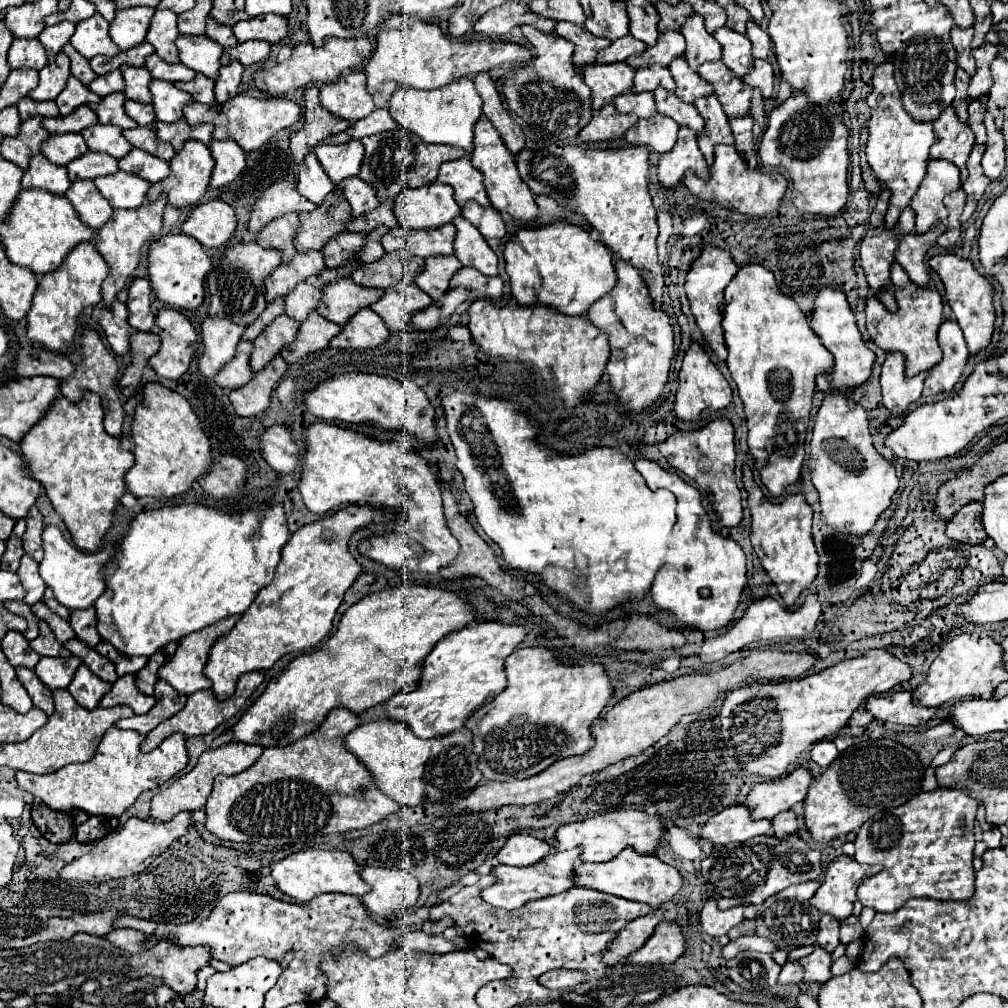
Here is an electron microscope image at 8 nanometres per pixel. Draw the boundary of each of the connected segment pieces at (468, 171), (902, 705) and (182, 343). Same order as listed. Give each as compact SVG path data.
M467 155L455 161L443 163L439 169L437 181L447 183L455 189L455 201L461 207L471 199L475 199L481 205L489 205L489 199L483 187L483 175L471 165L471 159Z
M901 691L893 695L873 695L865 701L865 709L879 721L889 721L897 725L921 723L909 691Z
M169 307L157 311L155 327L161 337L161 347L149 359L149 365L165 379L179 379L189 369L191 357L199 347L197 333L183 313Z

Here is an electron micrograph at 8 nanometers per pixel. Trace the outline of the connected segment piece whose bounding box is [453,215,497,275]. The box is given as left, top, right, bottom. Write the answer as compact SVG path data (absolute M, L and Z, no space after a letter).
M457 215L453 223L457 227L457 237L455 237L455 247L453 247L455 257L465 267L475 267L483 275L497 275L497 255L491 247L487 247L479 231L461 215Z

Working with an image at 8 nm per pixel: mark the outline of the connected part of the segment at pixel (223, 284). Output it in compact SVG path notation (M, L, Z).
M255 241L237 243L225 251L217 265L209 271L209 315L225 315L239 325L253 323L265 309L265 287L263 279L281 265L281 251L263 249Z

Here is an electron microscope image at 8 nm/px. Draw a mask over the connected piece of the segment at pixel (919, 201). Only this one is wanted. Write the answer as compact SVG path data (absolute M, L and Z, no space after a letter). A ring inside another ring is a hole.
M929 161L927 175L921 181L915 197L911 199L911 207L917 215L915 233L925 233L933 223L943 221L947 217L947 207L943 205L943 197L955 189L959 189L961 177L959 167L949 161Z

